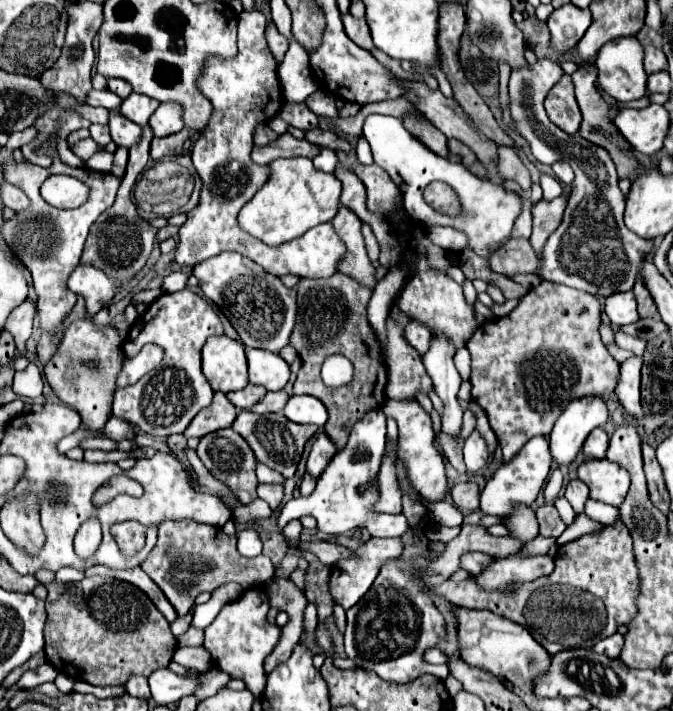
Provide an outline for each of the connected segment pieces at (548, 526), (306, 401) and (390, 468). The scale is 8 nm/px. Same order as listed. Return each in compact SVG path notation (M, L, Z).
M542 505L536 511L536 517L540 523L540 535L544 535L544 537L560 537L566 529L566 525L560 519L560 515L556 513L554 505Z
M294 395L288 399L284 407L284 415L294 423L314 423L318 427L324 427L328 413L322 401L310 395Z
M386 441L386 455L382 459L382 467L378 473L378 485L380 485L380 501L376 503L376 509L382 513L398 515L402 513L402 493L396 479L396 461L398 461L398 443Z

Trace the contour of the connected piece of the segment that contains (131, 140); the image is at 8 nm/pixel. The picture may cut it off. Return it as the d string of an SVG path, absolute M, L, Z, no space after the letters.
M110 111L110 135L114 139L116 145L122 145L122 147L132 147L136 145L136 141L140 139L140 125L132 123L130 119L126 119L122 113L118 111Z

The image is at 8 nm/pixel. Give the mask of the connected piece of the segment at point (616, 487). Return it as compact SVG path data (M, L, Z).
M590 459L580 465L578 479L582 479L590 489L590 499L602 501L606 505L618 507L630 485L630 477L626 469L620 469L620 465L606 461L606 459Z

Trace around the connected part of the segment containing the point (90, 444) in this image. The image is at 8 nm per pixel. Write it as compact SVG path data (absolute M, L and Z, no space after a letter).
M84 439L82 449L106 449L106 451L112 451L116 449L116 441L112 439Z

